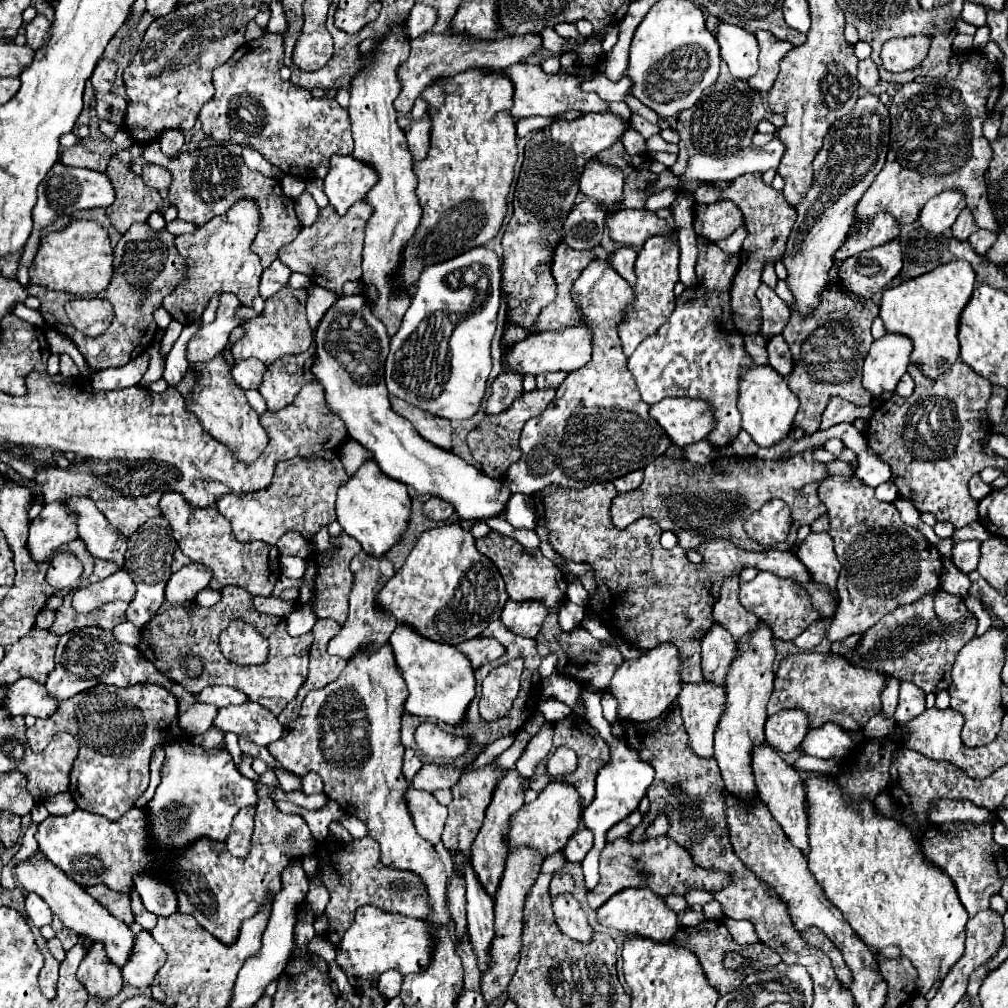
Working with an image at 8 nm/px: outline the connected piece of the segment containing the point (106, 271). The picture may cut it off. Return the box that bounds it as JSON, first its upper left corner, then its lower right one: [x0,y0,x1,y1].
[29,221,113,295]

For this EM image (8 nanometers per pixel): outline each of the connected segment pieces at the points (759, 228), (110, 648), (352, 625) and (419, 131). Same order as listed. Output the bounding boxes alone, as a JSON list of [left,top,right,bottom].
[[693,173,797,335],[45,627,249,711],[327,551,397,661],[407,117,431,161]]

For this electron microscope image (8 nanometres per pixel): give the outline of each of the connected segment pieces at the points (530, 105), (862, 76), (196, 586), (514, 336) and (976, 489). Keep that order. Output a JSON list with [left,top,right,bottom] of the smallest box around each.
[[501,63,607,121],[857,59,879,89],[165,563,211,603],[501,327,527,345],[969,475,991,501]]

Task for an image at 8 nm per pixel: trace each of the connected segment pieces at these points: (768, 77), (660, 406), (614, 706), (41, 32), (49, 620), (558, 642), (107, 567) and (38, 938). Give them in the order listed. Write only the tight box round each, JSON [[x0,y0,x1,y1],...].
[[749,29,791,93],[651,399,713,447],[601,693,618,723],[25,15,49,49],[35,610,55,629],[537,611,623,693],[87,559,119,583],[32,927,59,999]]

